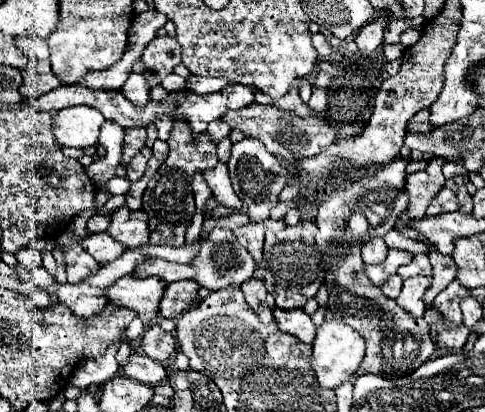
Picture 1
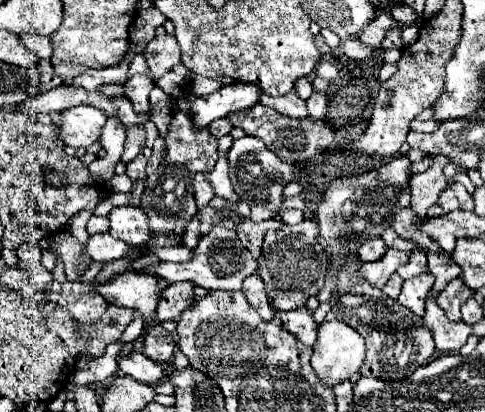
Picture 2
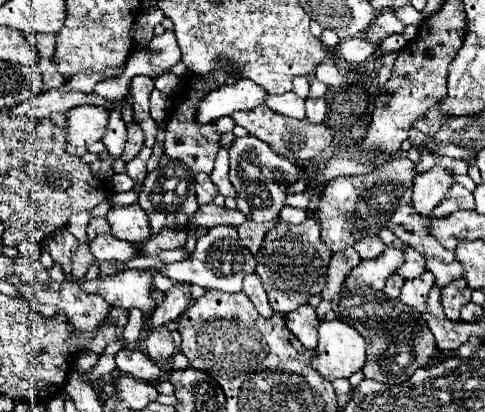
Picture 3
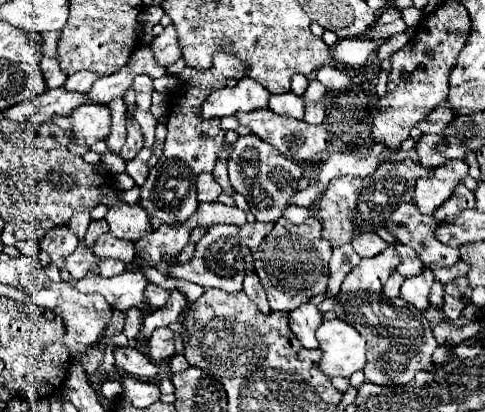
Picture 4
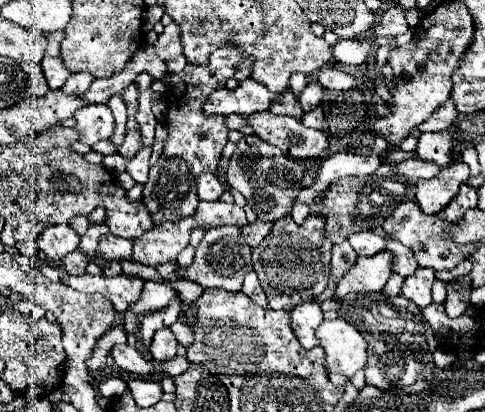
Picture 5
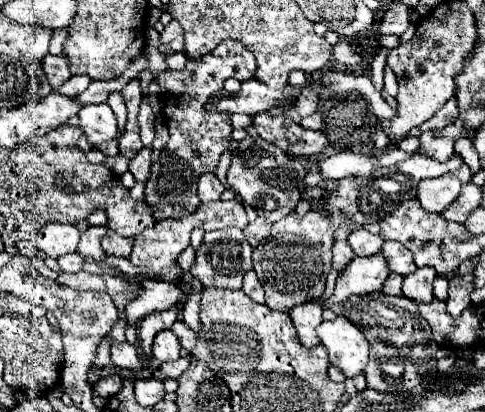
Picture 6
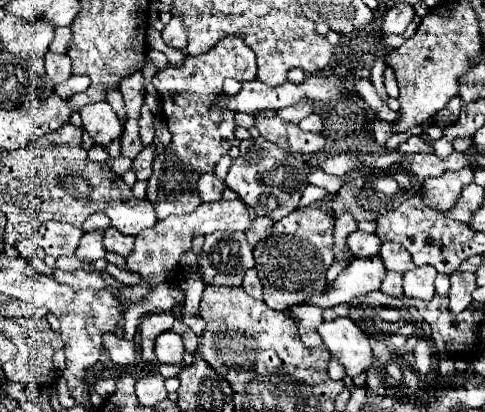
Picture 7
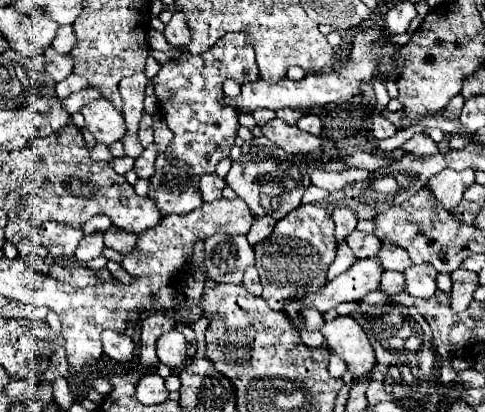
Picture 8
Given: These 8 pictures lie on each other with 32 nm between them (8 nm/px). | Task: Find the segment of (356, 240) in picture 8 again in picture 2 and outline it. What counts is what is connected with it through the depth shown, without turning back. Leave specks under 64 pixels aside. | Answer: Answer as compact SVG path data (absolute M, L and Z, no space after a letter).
M370 238L360 246L358 254L360 254L362 262L376 262L376 260L380 260L384 256L386 250L388 250L388 246L384 244L382 238Z

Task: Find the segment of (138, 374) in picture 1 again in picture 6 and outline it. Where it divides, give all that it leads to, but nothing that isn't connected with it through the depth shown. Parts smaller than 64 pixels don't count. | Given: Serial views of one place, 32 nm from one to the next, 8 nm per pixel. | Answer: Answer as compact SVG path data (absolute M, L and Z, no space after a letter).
M114 342L112 348L110 348L110 356L112 356L112 362L120 368L128 368L128 370L144 370L146 368L146 362L140 358L138 350L130 344L130 342Z

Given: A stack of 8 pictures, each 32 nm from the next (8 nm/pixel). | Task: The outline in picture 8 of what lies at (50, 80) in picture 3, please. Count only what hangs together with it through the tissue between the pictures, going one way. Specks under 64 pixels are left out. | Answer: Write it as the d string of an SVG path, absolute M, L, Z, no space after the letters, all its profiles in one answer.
M46 48L46 72L54 82L62 82L72 74L72 58L68 54L58 54L52 48Z

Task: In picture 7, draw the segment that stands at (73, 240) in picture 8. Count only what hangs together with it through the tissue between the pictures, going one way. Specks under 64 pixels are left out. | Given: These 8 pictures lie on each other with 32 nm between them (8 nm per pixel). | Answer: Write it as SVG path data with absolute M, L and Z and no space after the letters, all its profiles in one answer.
M48 222L42 224L38 230L38 244L44 248L48 256L62 256L62 254L74 254L78 240L82 236L82 230L76 226L68 226L62 222Z

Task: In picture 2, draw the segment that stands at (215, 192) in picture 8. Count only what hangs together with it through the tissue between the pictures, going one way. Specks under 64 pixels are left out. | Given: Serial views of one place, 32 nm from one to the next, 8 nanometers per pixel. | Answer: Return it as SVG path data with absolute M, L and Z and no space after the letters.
M196 174L196 176L194 176L192 186L194 186L194 198L196 198L196 206L198 206L198 208L208 206L208 202L214 198L214 190L212 190L210 182L206 180L206 176L204 176L204 174Z

